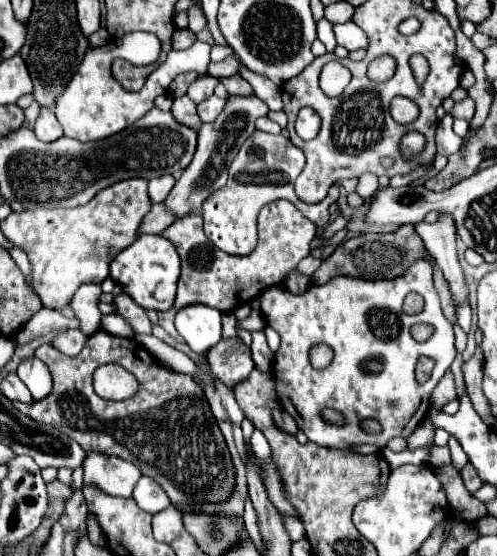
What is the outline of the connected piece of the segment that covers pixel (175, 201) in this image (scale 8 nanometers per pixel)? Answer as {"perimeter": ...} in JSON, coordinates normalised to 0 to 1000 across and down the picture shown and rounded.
{"perimeter":[[[461,174],[461,192],[453,192],[453,200],[433,214],[433,221],[408,221],[404,225],[404,232],[396,236],[400,257],[396,257],[392,282],[380,293],[380,300],[368,308],[360,326],[352,329],[340,354],[332,358],[332,369],[356,390],[372,390],[372,383],[400,379],[408,362],[429,344],[437,344],[441,336],[449,336],[457,329],[457,304],[465,297],[461,290],[469,290],[477,282],[481,264],[493,257],[493,250],[501,250],[509,243],[513,218],[521,210],[533,210],[537,203],[541,203],[541,192],[521,174],[509,174],[509,178]]]}

